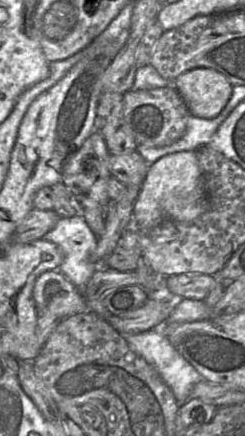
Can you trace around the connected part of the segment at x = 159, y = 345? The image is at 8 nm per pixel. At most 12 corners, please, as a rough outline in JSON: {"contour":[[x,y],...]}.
{"contour":[[161,329],[122,334],[185,403],[202,379]]}

